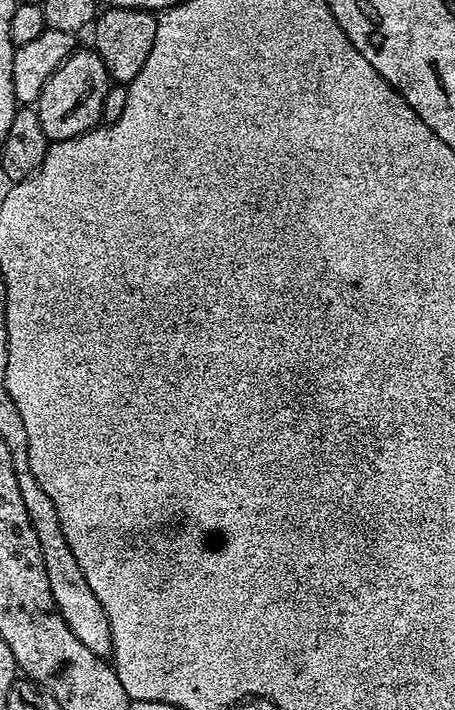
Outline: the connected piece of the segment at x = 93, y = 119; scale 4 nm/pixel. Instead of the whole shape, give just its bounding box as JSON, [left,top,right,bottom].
[34,47,110,141]

